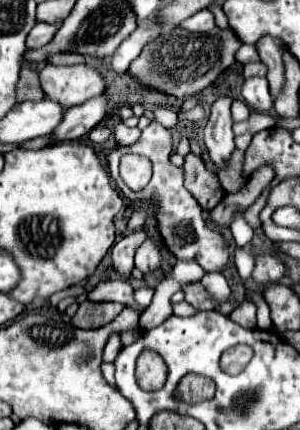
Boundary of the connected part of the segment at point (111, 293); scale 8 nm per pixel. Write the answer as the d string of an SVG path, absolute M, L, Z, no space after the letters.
M117 279L117 281L101 281L91 293L89 293L91 301L101 303L101 301L119 301L127 307L137 307L137 303L133 301L133 287L129 281L125 279Z

